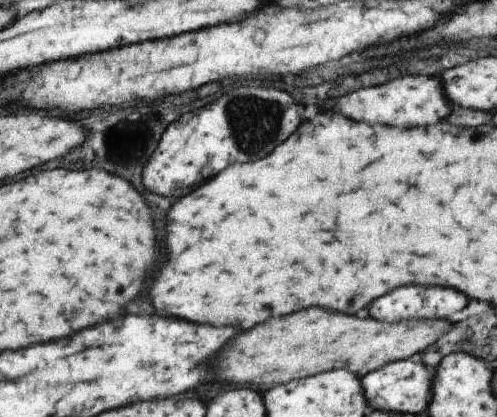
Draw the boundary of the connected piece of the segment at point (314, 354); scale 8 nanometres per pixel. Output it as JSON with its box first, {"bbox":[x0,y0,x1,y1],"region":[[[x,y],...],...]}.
{"bbox":[215,307,453,387],"region":[[[311,307],[297,311],[291,317],[265,321],[263,325],[255,325],[255,329],[235,335],[235,341],[227,345],[223,357],[215,361],[215,377],[223,383],[253,383],[263,387],[289,383],[299,377],[305,379],[329,369],[348,369],[361,377],[361,371],[369,369],[370,372],[394,361],[412,359],[415,353],[425,351],[449,331],[453,320],[413,319],[381,323],[371,317],[359,319]]]}

